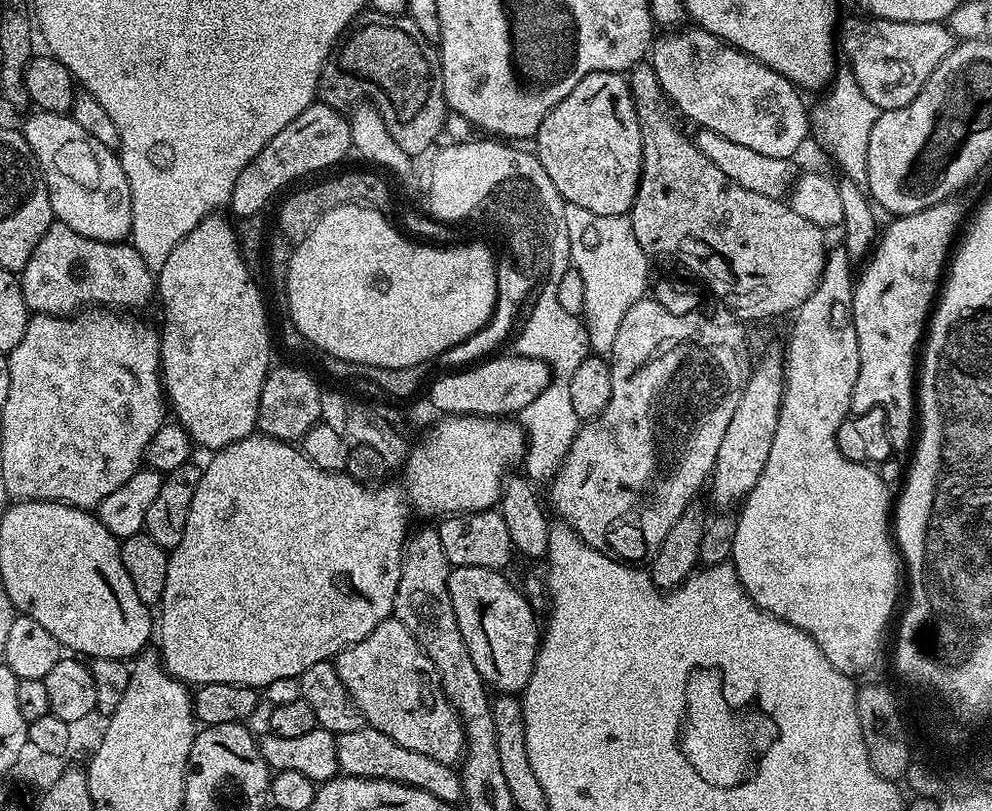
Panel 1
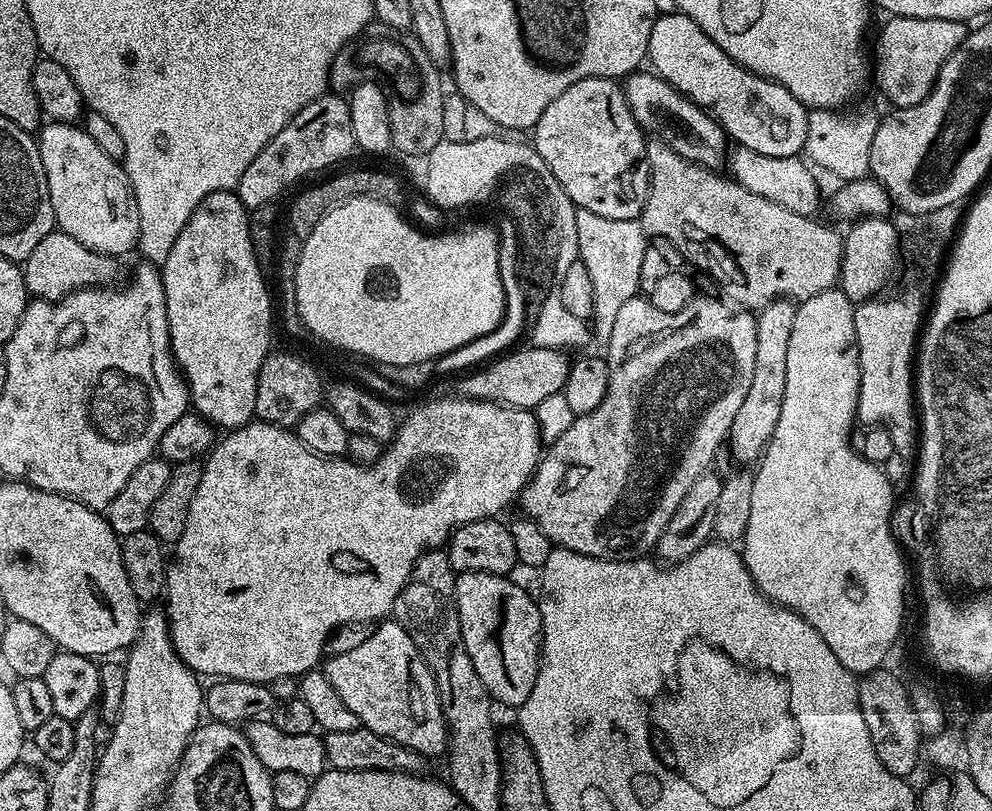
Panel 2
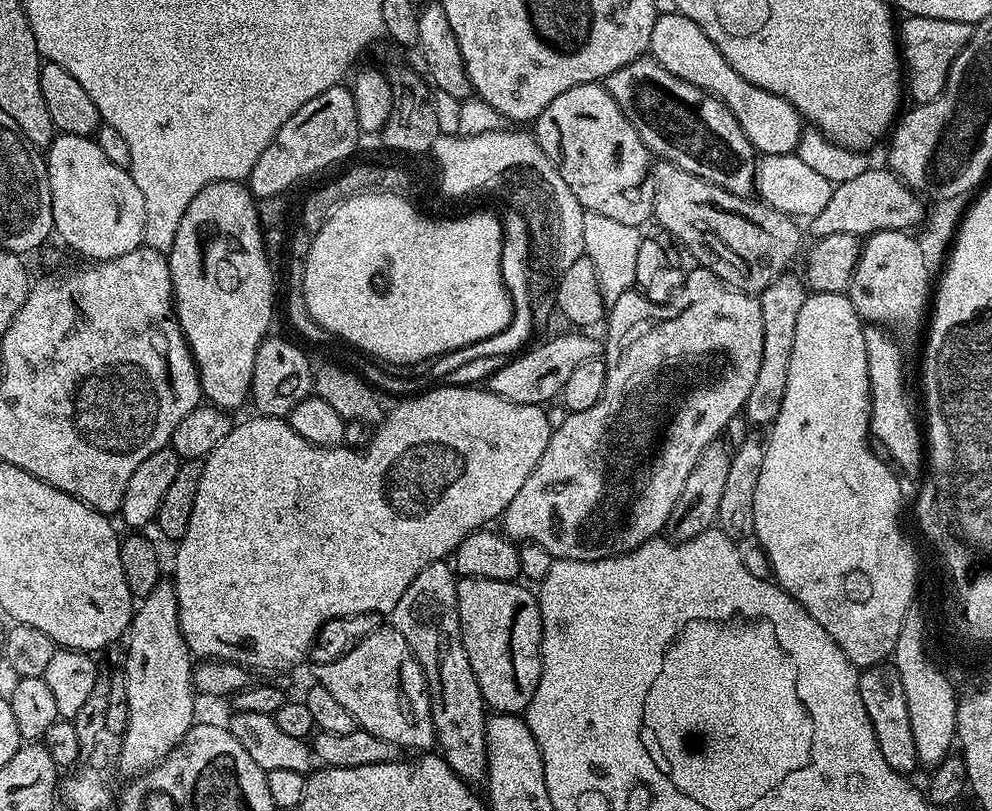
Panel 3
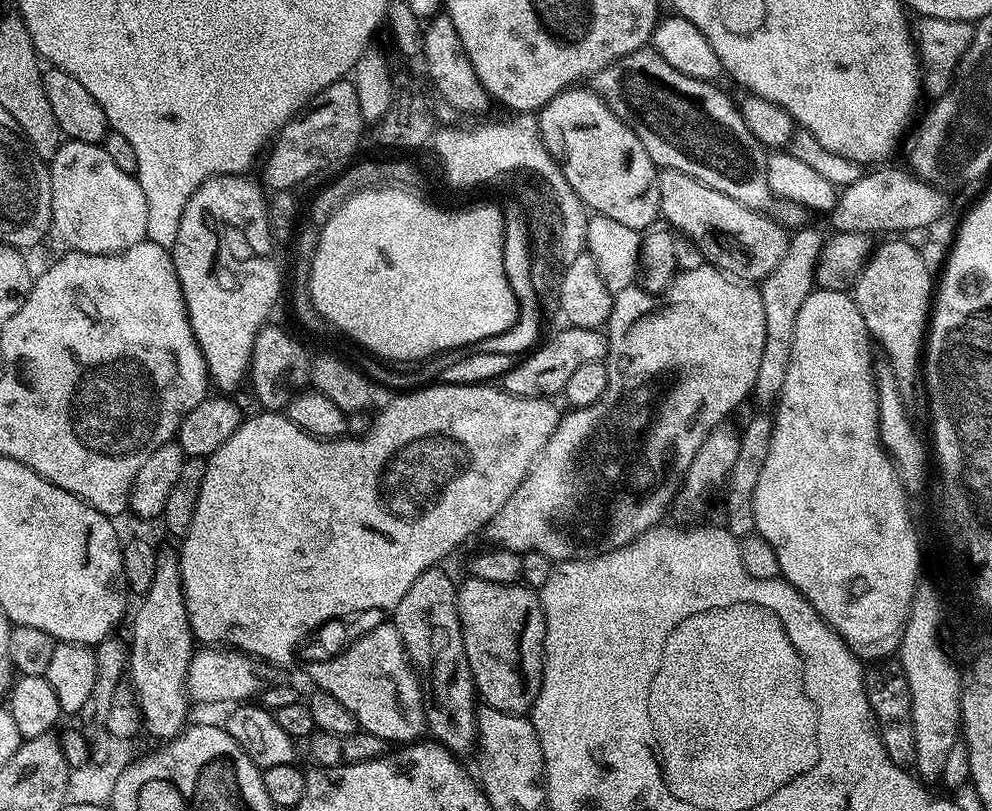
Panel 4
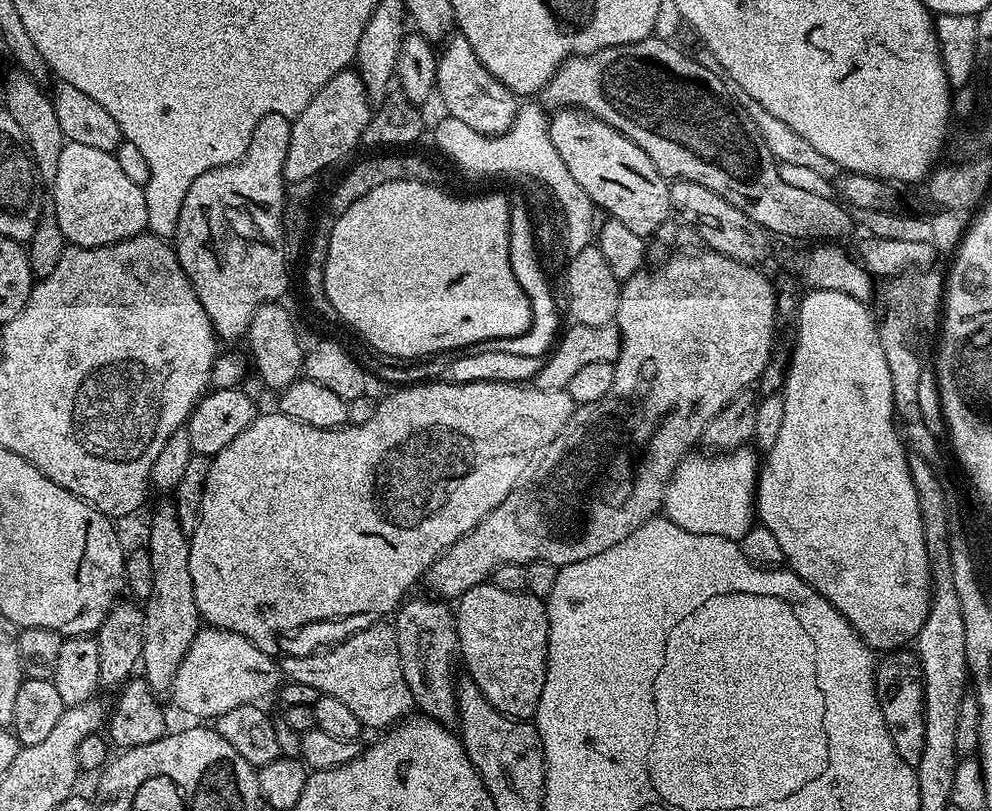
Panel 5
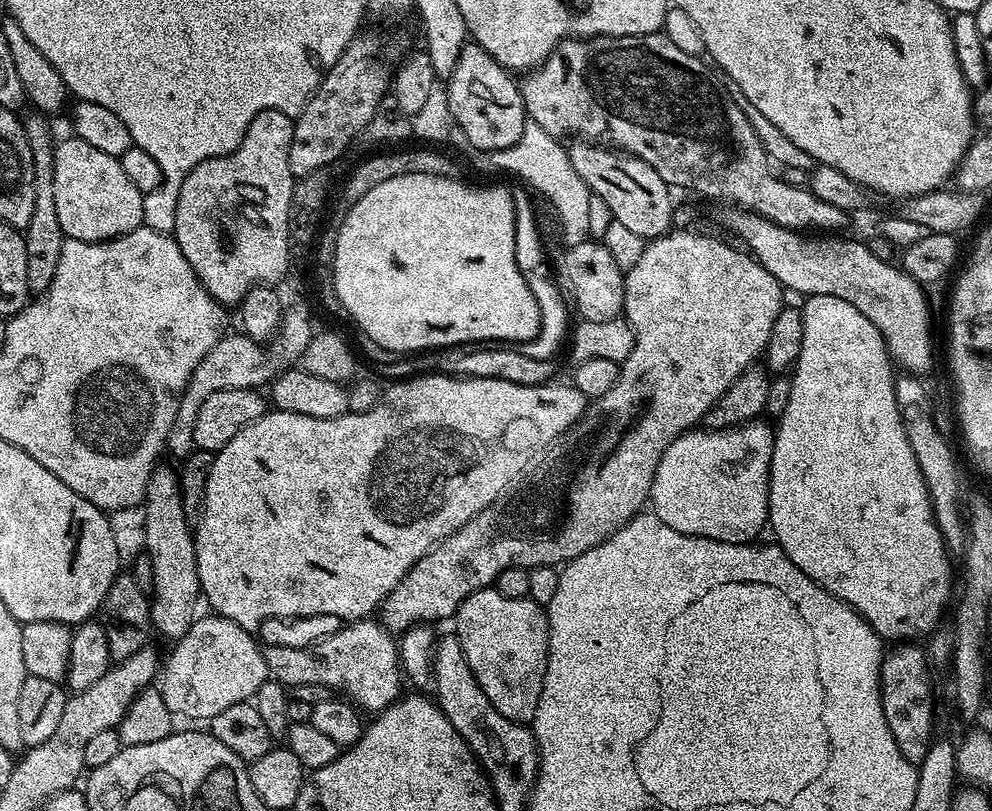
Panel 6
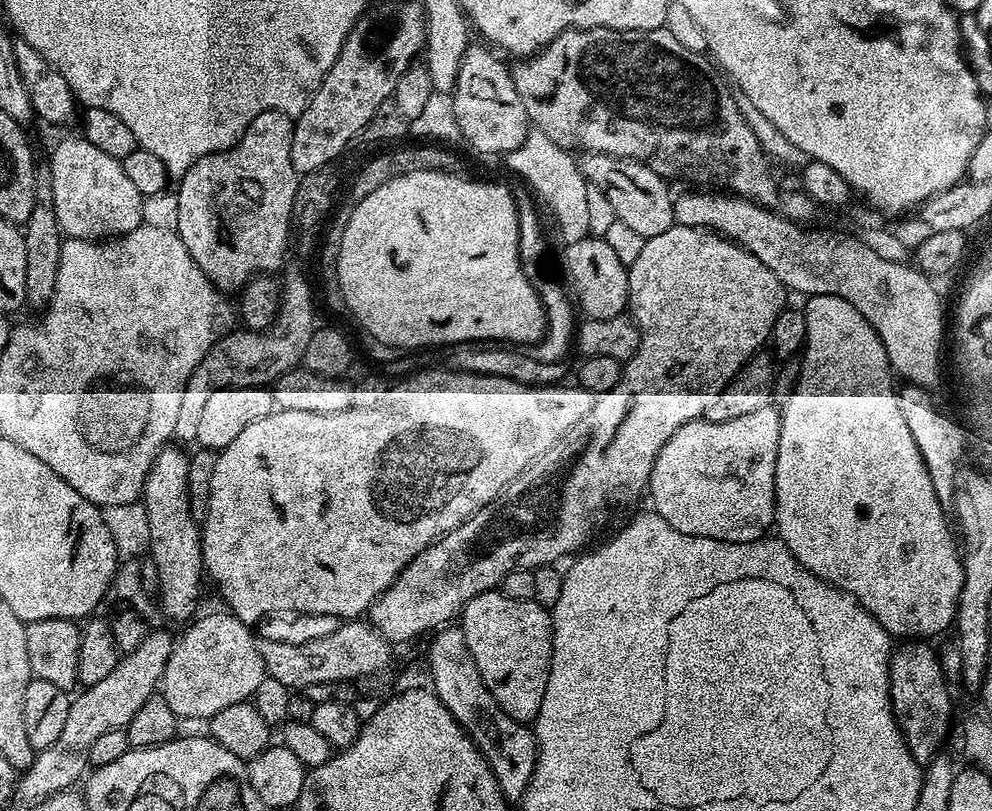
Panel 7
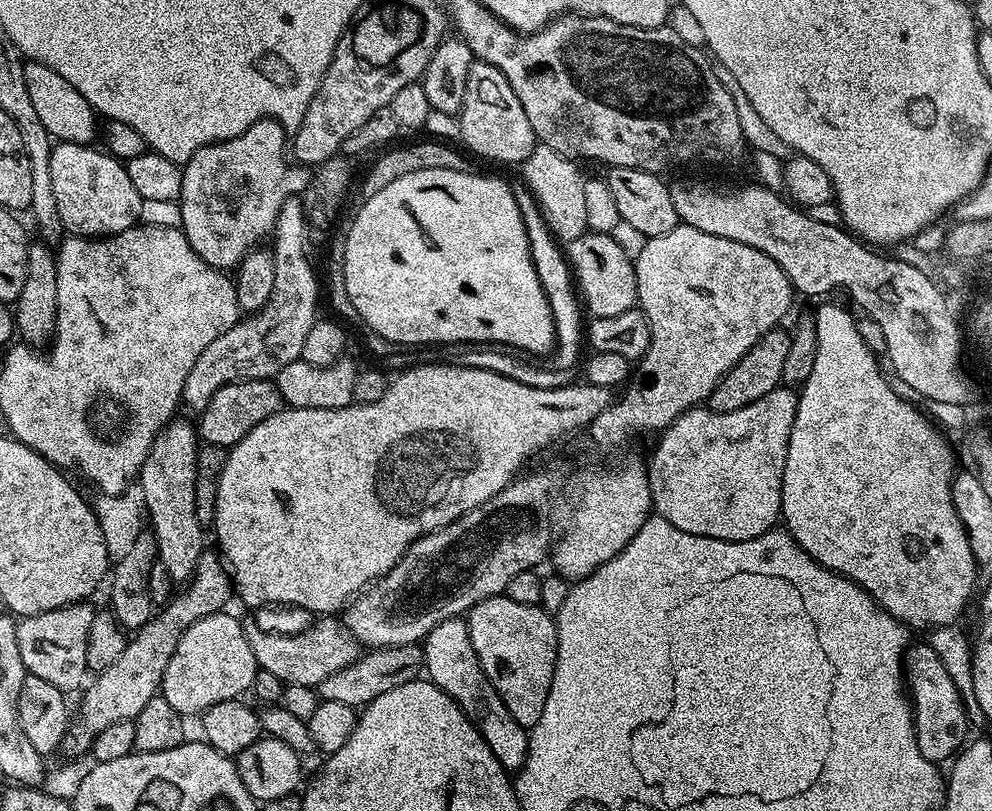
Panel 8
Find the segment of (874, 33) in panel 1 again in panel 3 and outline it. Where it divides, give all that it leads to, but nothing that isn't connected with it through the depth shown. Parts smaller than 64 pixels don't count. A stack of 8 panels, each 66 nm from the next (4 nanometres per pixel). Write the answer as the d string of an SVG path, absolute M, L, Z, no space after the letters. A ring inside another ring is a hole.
M905 15L903 19L898 24L898 43L904 59L902 67L906 73L906 92L909 97L913 96L916 104L925 104L943 94L950 66L970 42L973 25L925 16Z

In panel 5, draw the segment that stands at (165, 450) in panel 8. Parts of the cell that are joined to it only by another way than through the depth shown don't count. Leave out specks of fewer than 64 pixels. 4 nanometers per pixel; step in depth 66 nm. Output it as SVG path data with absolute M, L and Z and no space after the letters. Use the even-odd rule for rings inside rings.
M171 502L158 505L150 521L147 550L154 569L154 590L150 590L147 600L142 604L144 641L140 664L143 679L148 681L152 691L164 694L172 687L175 672L183 656L190 650L196 633L201 630L202 621L194 602L194 582L190 582L190 537L182 530L182 526L178 526L176 505Z

